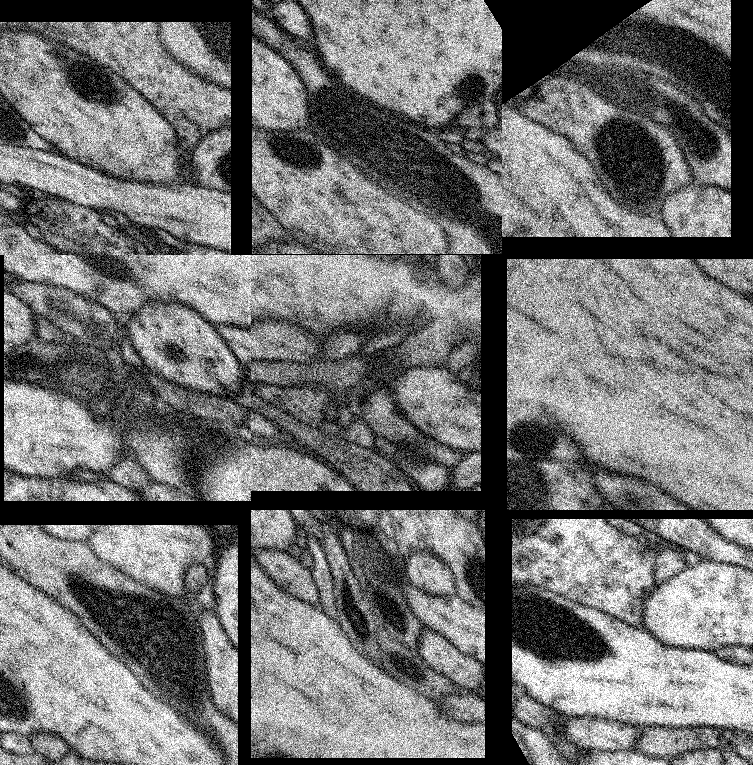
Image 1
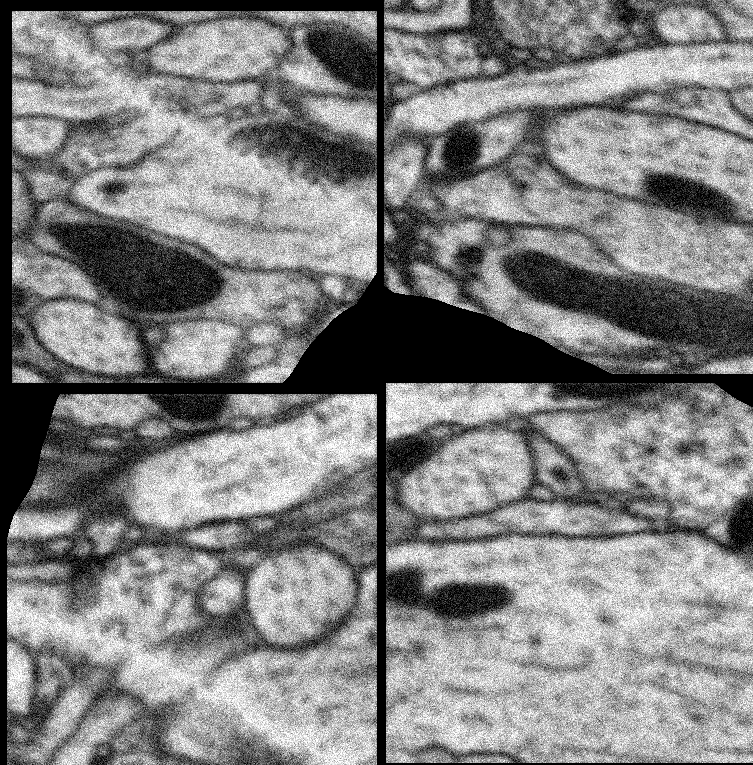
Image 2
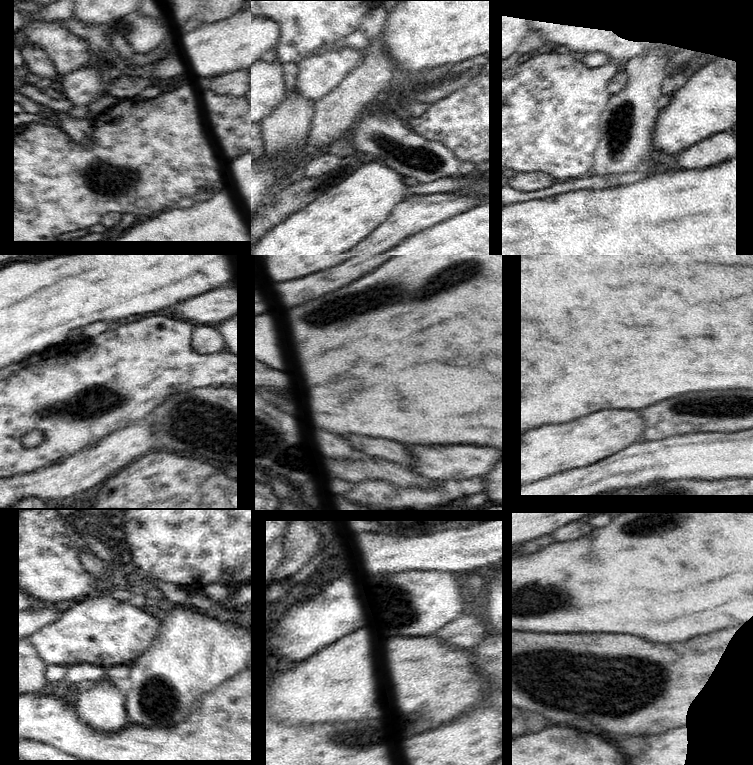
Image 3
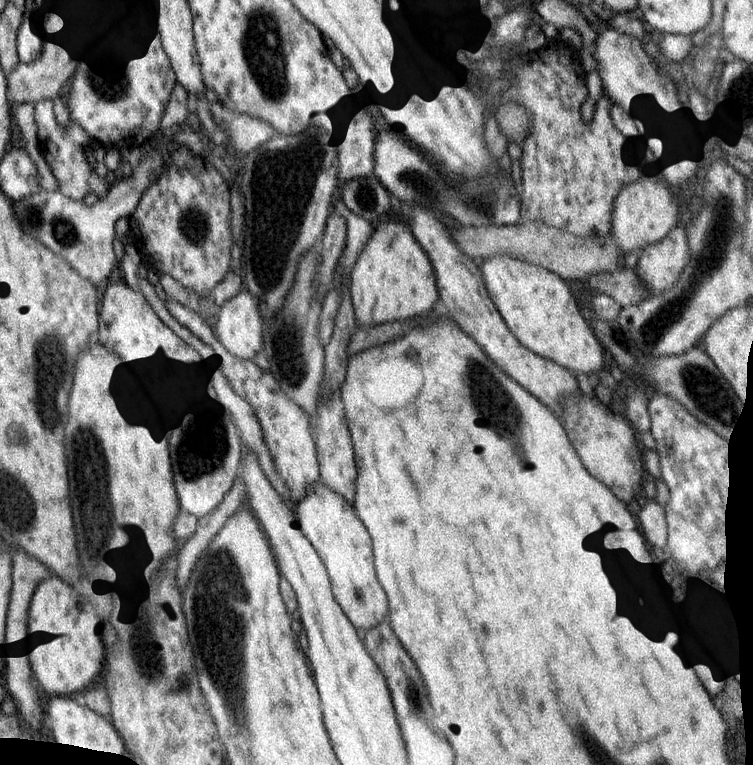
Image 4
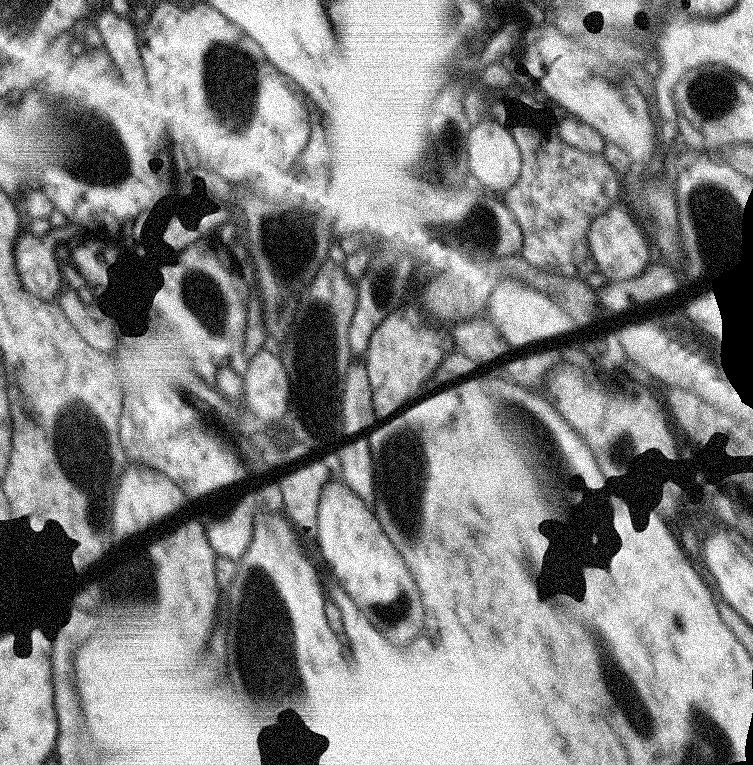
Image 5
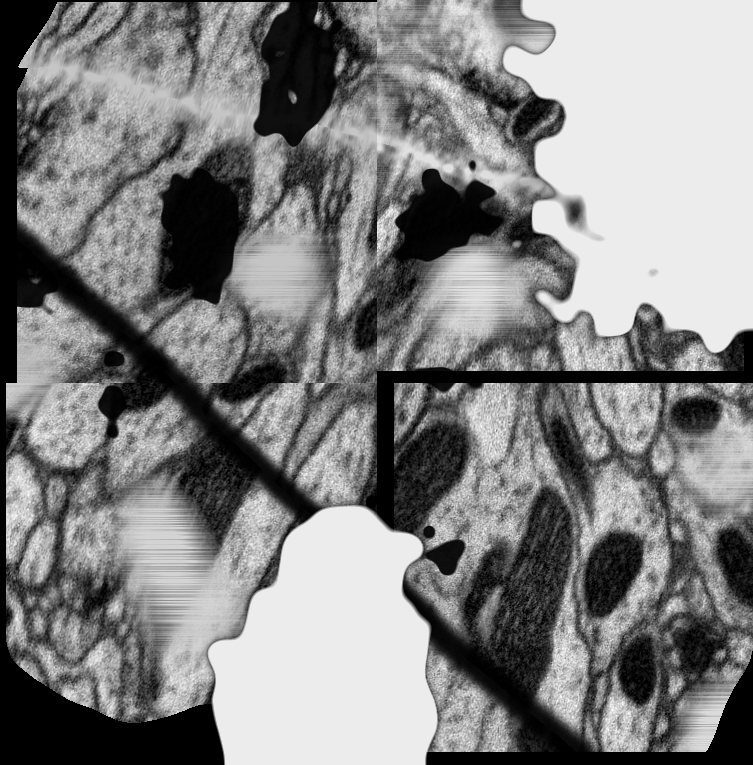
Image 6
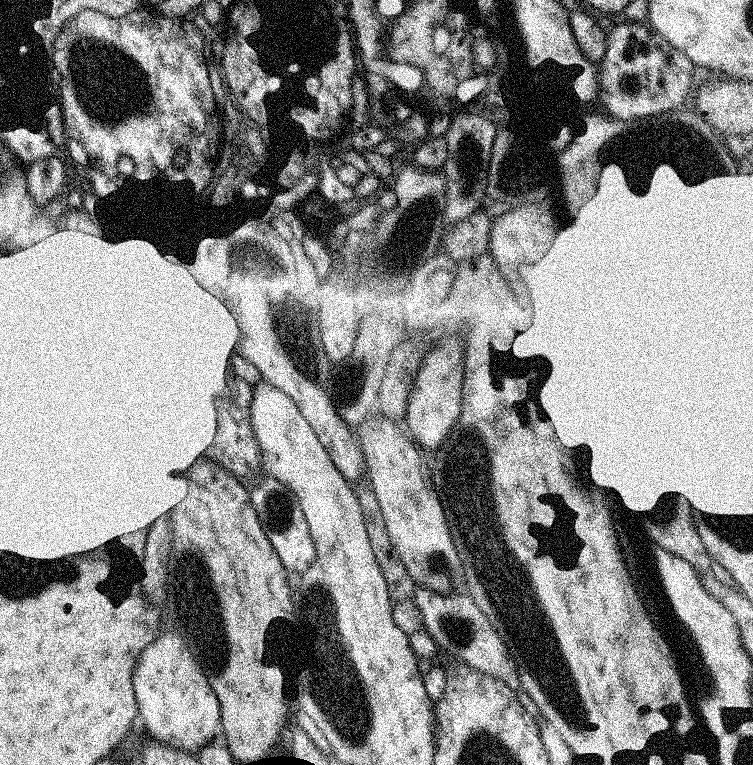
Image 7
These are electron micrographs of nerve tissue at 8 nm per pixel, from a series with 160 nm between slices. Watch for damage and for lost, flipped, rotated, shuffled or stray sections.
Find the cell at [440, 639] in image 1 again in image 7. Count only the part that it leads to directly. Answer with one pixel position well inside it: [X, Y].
[339, 321]

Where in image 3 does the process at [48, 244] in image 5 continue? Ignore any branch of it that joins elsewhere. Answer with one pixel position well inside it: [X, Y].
[104, 707]

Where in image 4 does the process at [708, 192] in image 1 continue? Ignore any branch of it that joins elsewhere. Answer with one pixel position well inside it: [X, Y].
[328, 521]

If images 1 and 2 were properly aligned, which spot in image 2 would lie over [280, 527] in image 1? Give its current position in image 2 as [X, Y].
[196, 56]

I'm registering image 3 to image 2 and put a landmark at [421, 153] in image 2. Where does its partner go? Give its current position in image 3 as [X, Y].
[117, 734]

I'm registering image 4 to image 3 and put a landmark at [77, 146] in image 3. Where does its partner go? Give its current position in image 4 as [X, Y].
[526, 0]

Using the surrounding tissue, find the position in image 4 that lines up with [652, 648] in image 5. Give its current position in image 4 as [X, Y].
[607, 651]

